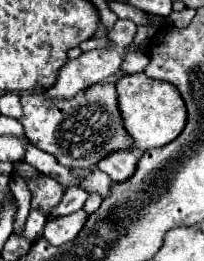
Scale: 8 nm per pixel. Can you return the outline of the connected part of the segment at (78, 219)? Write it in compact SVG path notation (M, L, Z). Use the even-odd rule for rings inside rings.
M84 209L72 213L72 215L66 215L66 217L58 217L58 219L50 219L46 221L46 227L44 227L44 237L52 243L52 245L62 245L66 241L72 241L80 229L84 227L88 215Z

